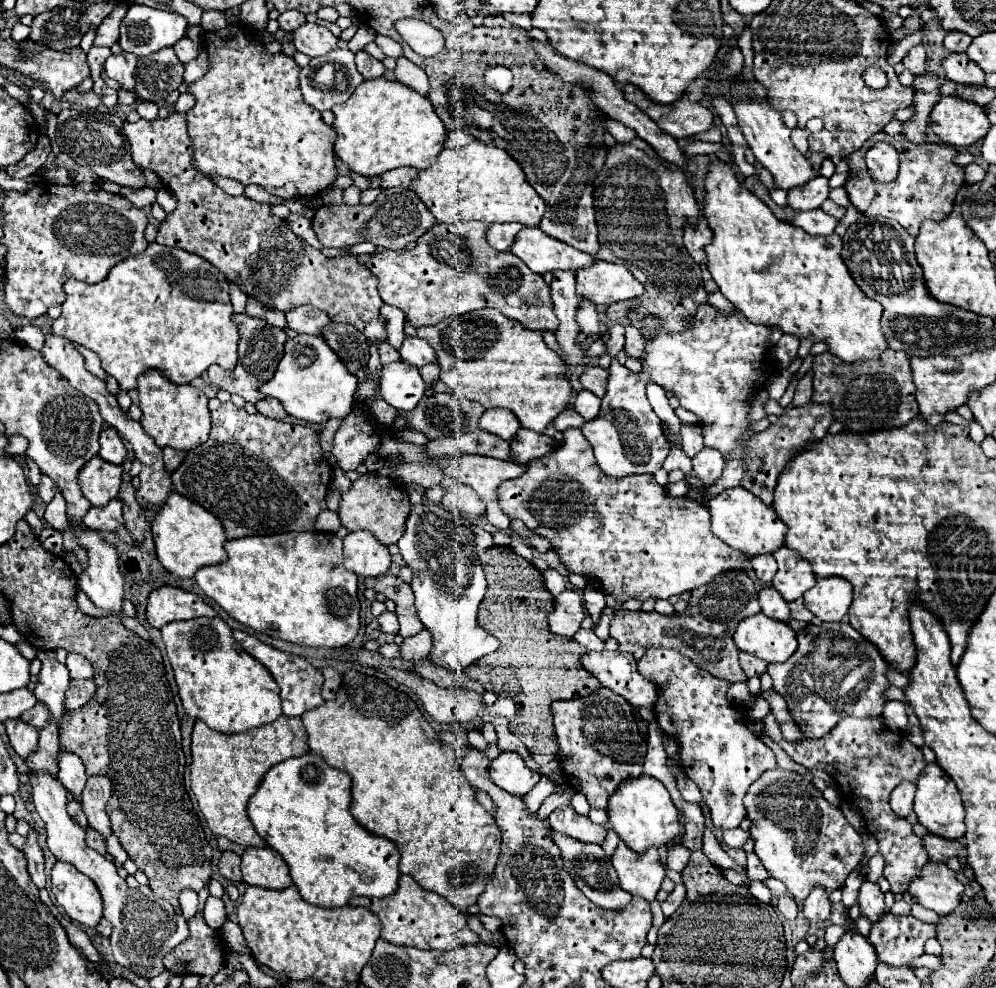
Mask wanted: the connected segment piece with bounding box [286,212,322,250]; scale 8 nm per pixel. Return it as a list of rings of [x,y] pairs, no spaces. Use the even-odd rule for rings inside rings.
[[[292,212],[292,214],[286,218],[286,222],[288,222],[288,226],[292,228],[292,232],[294,232],[298,238],[302,238],[306,244],[310,244],[310,246],[316,248],[316,250],[322,250],[322,244],[318,242],[318,238],[316,238],[316,234],[314,234],[314,228],[312,228],[312,218]]]

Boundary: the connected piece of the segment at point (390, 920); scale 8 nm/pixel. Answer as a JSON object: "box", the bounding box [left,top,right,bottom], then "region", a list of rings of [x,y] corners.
{"box":[348,876,480,950],"region":[[[400,876],[396,894],[388,898],[352,898],[348,904],[364,906],[374,912],[382,922],[380,938],[396,946],[414,946],[424,950],[456,950],[460,946],[480,942],[478,934],[468,928],[466,916],[458,908],[448,904],[446,898],[420,888],[412,876]]]}

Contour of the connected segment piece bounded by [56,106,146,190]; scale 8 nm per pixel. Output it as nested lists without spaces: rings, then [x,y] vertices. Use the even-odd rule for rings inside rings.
[[[104,106],[96,108],[94,112],[86,108],[66,108],[58,114],[56,142],[60,144],[62,152],[72,156],[80,166],[92,168],[98,174],[98,178],[140,190],[146,186],[146,180],[142,170],[136,168],[130,158],[130,146],[126,144],[122,124],[122,118],[118,114],[106,112]]]

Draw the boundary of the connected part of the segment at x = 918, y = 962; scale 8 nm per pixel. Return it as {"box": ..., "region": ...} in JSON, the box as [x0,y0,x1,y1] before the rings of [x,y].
{"box":[910,954,942,970],"region":[[[923,954],[922,956],[914,959],[910,966],[911,968],[926,967],[930,970],[935,970],[942,965],[942,960],[938,956]]]}

